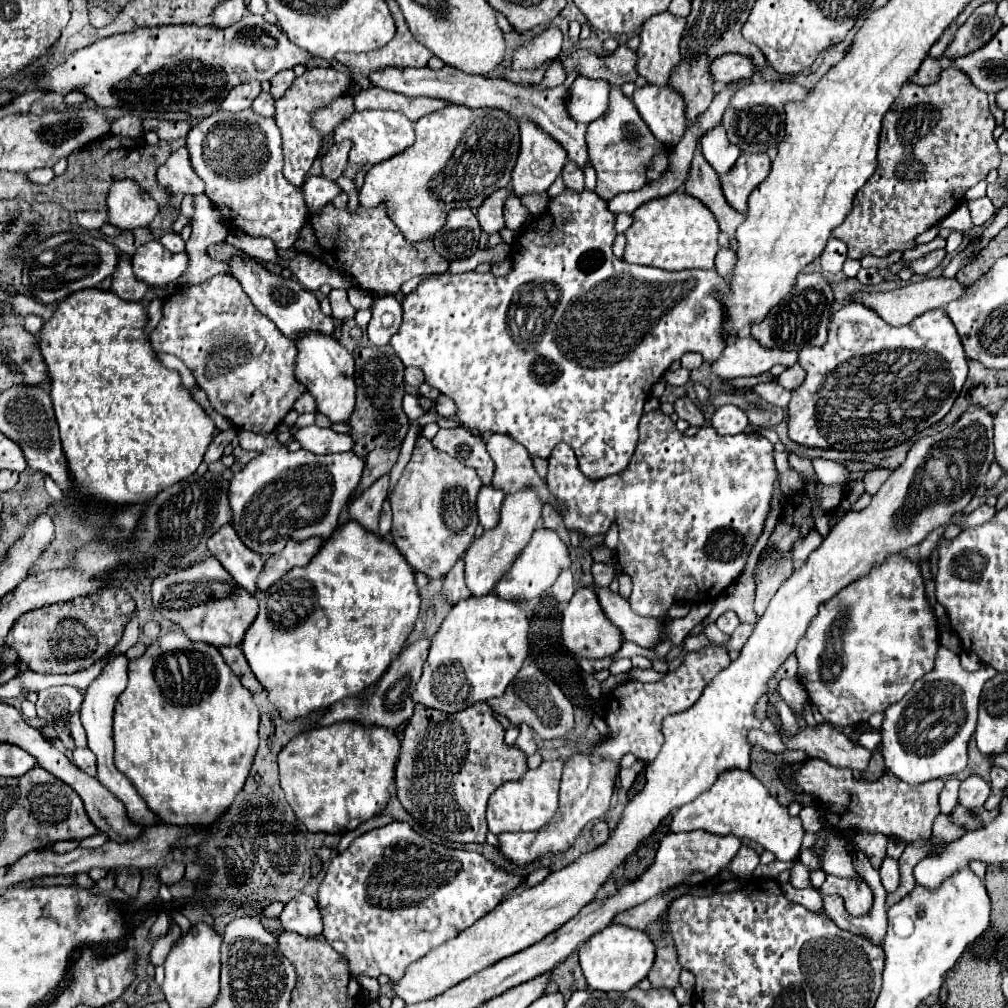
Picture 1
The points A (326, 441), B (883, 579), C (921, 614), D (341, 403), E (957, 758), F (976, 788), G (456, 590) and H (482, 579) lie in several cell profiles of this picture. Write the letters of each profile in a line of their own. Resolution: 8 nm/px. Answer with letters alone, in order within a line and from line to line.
A
B C
D
E
F
G
H

